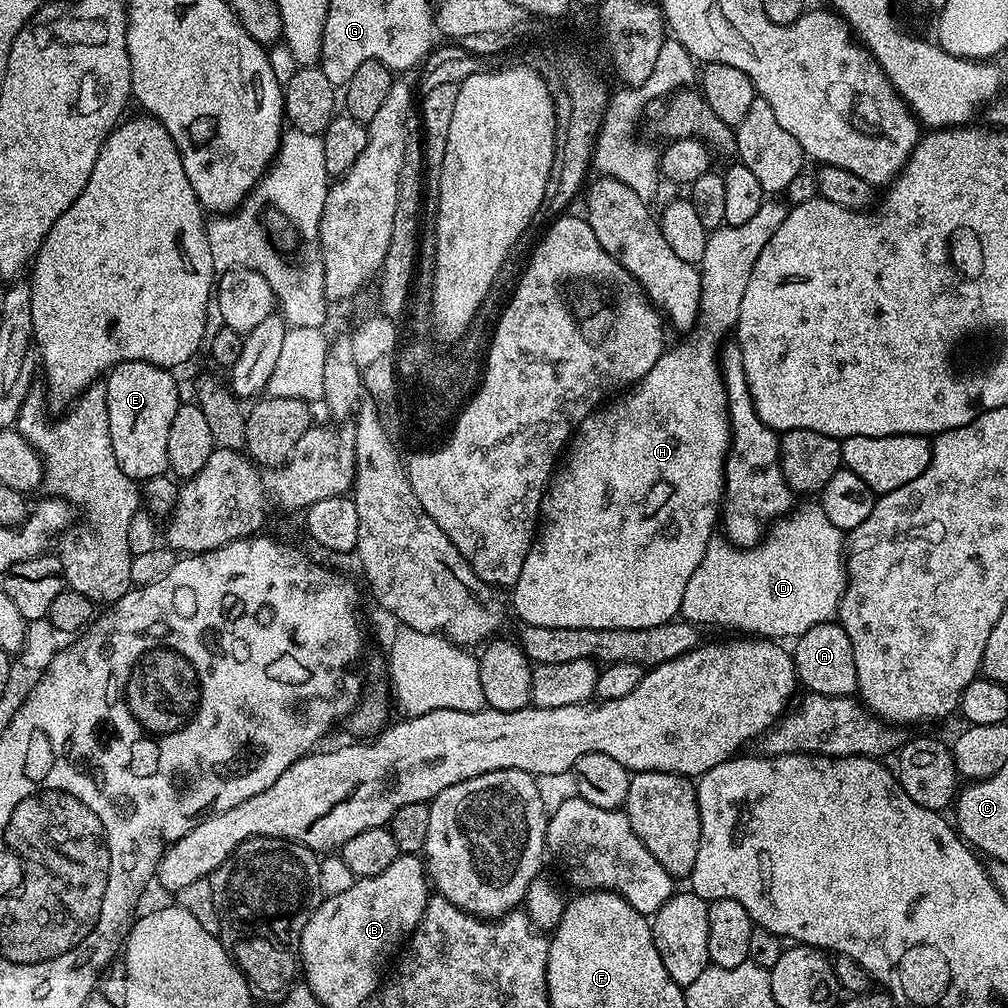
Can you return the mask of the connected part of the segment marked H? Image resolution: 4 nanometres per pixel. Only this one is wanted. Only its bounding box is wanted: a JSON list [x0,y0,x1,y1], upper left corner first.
[511,198,788,630]

